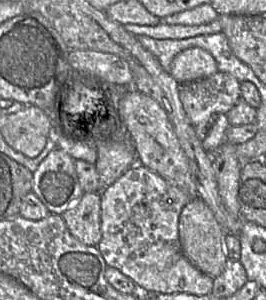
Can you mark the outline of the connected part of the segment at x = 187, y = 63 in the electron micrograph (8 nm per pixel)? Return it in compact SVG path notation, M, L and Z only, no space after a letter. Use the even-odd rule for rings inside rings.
M193 47L174 58L170 74L181 84L209 77L216 72L218 68L213 56L202 48Z

